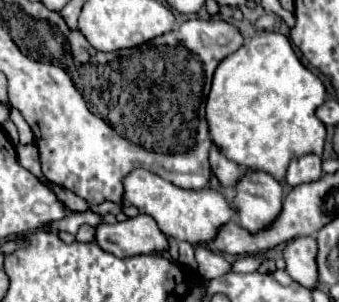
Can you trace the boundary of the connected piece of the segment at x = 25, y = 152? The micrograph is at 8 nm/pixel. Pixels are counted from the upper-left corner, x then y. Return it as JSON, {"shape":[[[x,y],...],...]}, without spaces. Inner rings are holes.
{"shape":[[[18,144],[16,154],[18,154],[18,162],[20,162],[28,172],[32,172],[32,174],[42,182],[42,184],[46,184],[48,188],[52,188],[52,186],[50,186],[50,182],[44,178],[42,170],[40,170],[38,150],[36,150],[36,146],[34,146],[34,144],[28,144],[28,146],[20,146],[20,144]]]}

